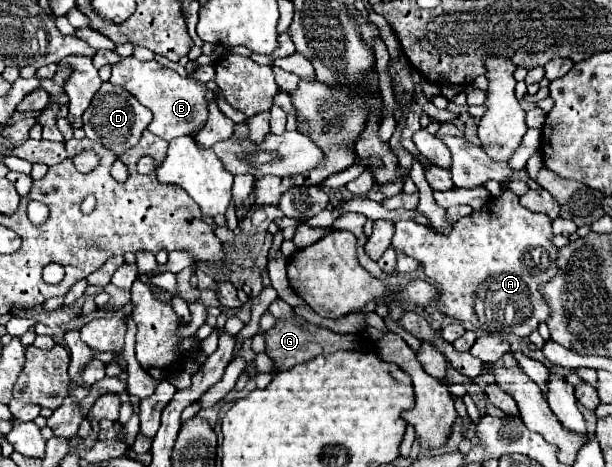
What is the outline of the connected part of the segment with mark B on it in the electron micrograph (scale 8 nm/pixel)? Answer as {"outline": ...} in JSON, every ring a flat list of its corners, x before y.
{"outline":[[126,57,112,67,110,81,114,85,126,87,144,107,148,107,154,113,154,119,148,125,148,129,166,141,180,135,192,135,200,131,206,123,208,117,208,101,204,99,206,87,190,77,180,77,176,71,162,67,158,61,144,63,138,61,136,57]]}

